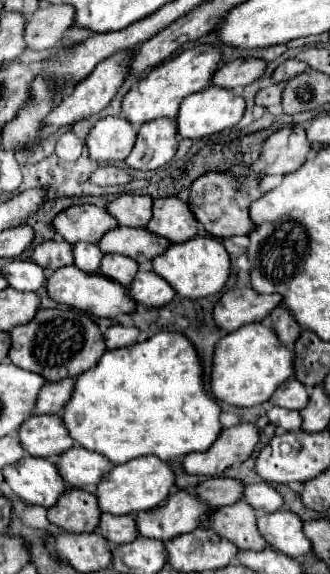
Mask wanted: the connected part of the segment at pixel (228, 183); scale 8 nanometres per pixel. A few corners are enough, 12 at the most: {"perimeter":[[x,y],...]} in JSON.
{"perimeter":[[248,165],[192,183],[190,209],[214,237],[248,235],[260,173]]}

